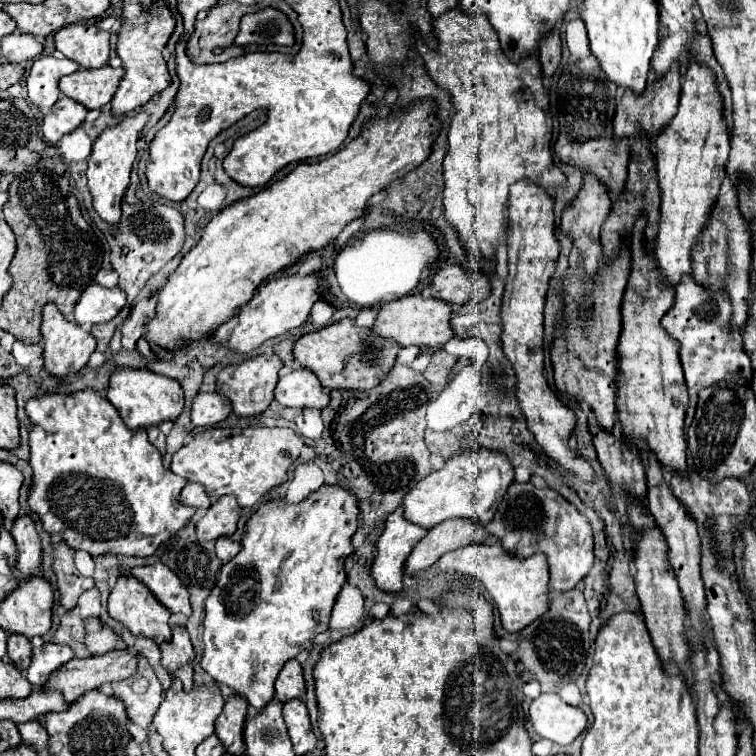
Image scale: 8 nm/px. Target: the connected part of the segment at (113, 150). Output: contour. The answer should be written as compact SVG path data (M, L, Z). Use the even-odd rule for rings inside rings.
M135 114L125 118L123 122L119 122L117 126L107 128L97 142L93 144L93 152L89 156L89 168L87 168L87 180L89 180L89 190L93 196L93 208L97 210L97 214L101 216L103 222L117 226L121 222L121 200L123 194L129 186L129 172L133 166L133 160L137 156L137 138L141 128L147 122L147 114Z

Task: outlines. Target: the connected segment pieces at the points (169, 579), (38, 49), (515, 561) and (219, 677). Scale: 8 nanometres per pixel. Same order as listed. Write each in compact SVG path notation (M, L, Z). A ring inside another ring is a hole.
M153 564L153 566L139 566L129 572L139 582L143 582L151 594L171 612L181 612L185 616L191 614L189 592L183 588L181 580L167 568L167 564Z
M13 32L1 40L1 56L13 64L25 64L35 60L43 52L43 44L27 34Z
M471 544L467 548L457 548L455 552L447 552L443 558L437 560L435 570L469 574L475 580L479 580L483 588L491 594L499 610L501 624L507 632L521 632L533 620L543 616L549 608L549 596L547 596L549 568L547 568L547 560L543 554L529 556L529 558L517 558L517 556L503 552L499 544L491 544L491 546Z
M321 486L319 490L315 490L307 500L299 502L299 504L283 504L283 506L275 506L275 504L263 504L253 516L251 520L247 522L245 526L245 534L243 534L243 540L241 540L241 552L229 560L227 564L223 564L221 568L221 576L211 592L211 596L207 598L207 614L205 614L205 620L203 620L203 644L205 644L205 652L203 652L203 658L201 658L201 668L217 682L217 684L225 684L233 690L233 694L245 698L251 706L251 710L255 712L261 712L267 702L273 700L273 684L275 684L275 678L277 674L281 672L281 668L285 666L285 662L297 658L299 652L303 650L309 650L313 646L313 640L317 634L329 630L329 614L331 614L331 608L335 604L335 596L337 592L341 590L343 582L345 582L345 570L343 570L343 562L345 558L353 552L353 546L351 546L351 536L355 534L357 530L357 516L359 516L359 508L357 508L357 498L339 488L339 486Z

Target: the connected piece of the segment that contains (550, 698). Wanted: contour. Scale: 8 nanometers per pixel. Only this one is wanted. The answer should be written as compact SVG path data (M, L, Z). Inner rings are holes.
M541 694L533 700L529 718L541 738L557 744L571 744L587 728L585 712L565 704L557 694Z

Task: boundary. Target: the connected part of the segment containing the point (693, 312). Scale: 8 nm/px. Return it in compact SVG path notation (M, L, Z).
M691 278L683 280L683 284L675 288L675 304L661 318L661 326L679 342L679 358L689 396L685 427L693 422L699 390L705 390L717 382L751 384L753 380L753 366L749 356L743 352L741 340L731 340L731 336L723 332L723 328L727 328L727 316L731 316L727 296L707 296L707 292L703 292L703 288L699 288L699 284Z

